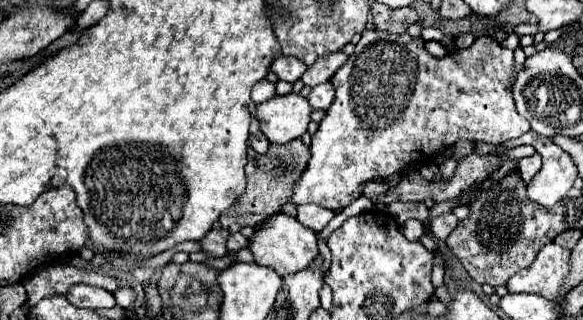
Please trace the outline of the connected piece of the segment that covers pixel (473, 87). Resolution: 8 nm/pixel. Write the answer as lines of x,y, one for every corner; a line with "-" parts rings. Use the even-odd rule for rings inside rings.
365,29
361,33
361,39
359,43
355,45
355,51
353,55
349,55
347,63
331,77
331,83
335,87
335,101
333,105
327,109
327,115
325,119
319,123
319,129
317,133
313,135
313,141
311,141
311,159
309,159
309,165
301,177
301,183
297,183
297,187
293,189
293,199
291,203
293,205
303,205
303,203
315,203
315,205
321,205
325,209
331,209
331,211
337,211
337,209
345,209
351,201
353,201
353,195
361,195
363,193
363,183
365,181
379,181
379,179
387,179
387,177
393,177
393,175
399,175
403,173
401,169
413,165
413,167
421,167
421,165
427,165
427,163
433,163
435,155
439,153
441,147
447,147
447,145
455,145
459,139
469,139
469,141
485,141
485,143
493,143
493,145
499,145
499,143
505,143
505,141
511,141
511,139
517,139
521,137
523,133
527,133
531,127
529,127
529,121
525,121
525,117
521,117
515,109
515,101
511,97
511,91
509,91
509,75
513,71
513,51
503,47
501,43
497,43
493,37
477,37
473,41
471,47
467,49
455,49
455,53
447,53
443,59
437,59
433,55
429,55
423,47
423,39
421,37
411,37
409,33
403,33
403,35
393,35
393,33
387,33
387,31
377,31
377,29

